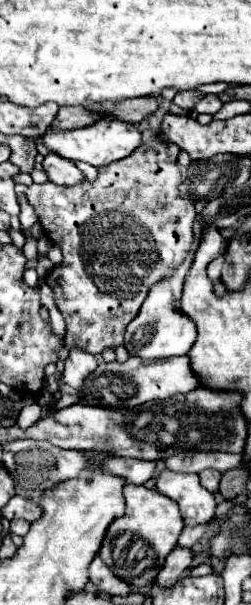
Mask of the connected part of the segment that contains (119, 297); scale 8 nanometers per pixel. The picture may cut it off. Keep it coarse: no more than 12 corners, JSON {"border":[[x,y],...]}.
{"border":[[142,131],[96,183],[26,189],[64,259],[66,349],[122,345],[186,261],[178,145]]}

